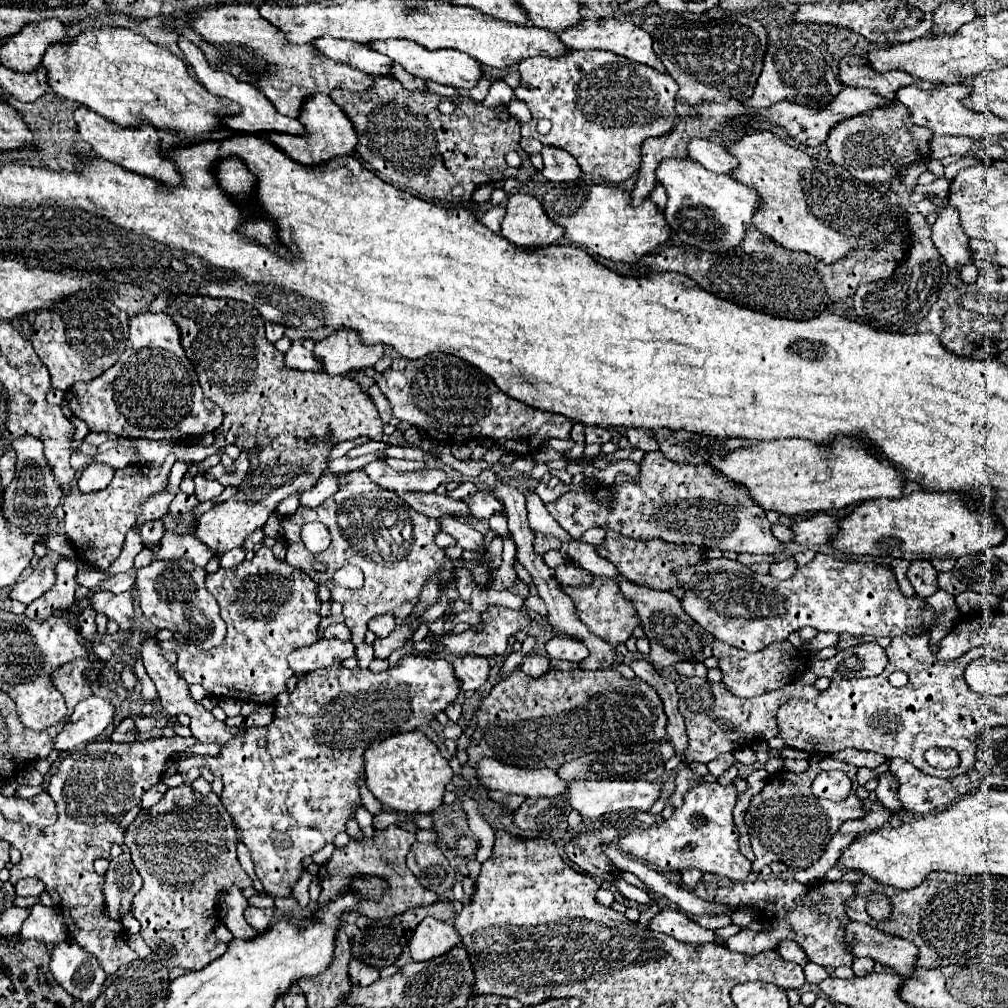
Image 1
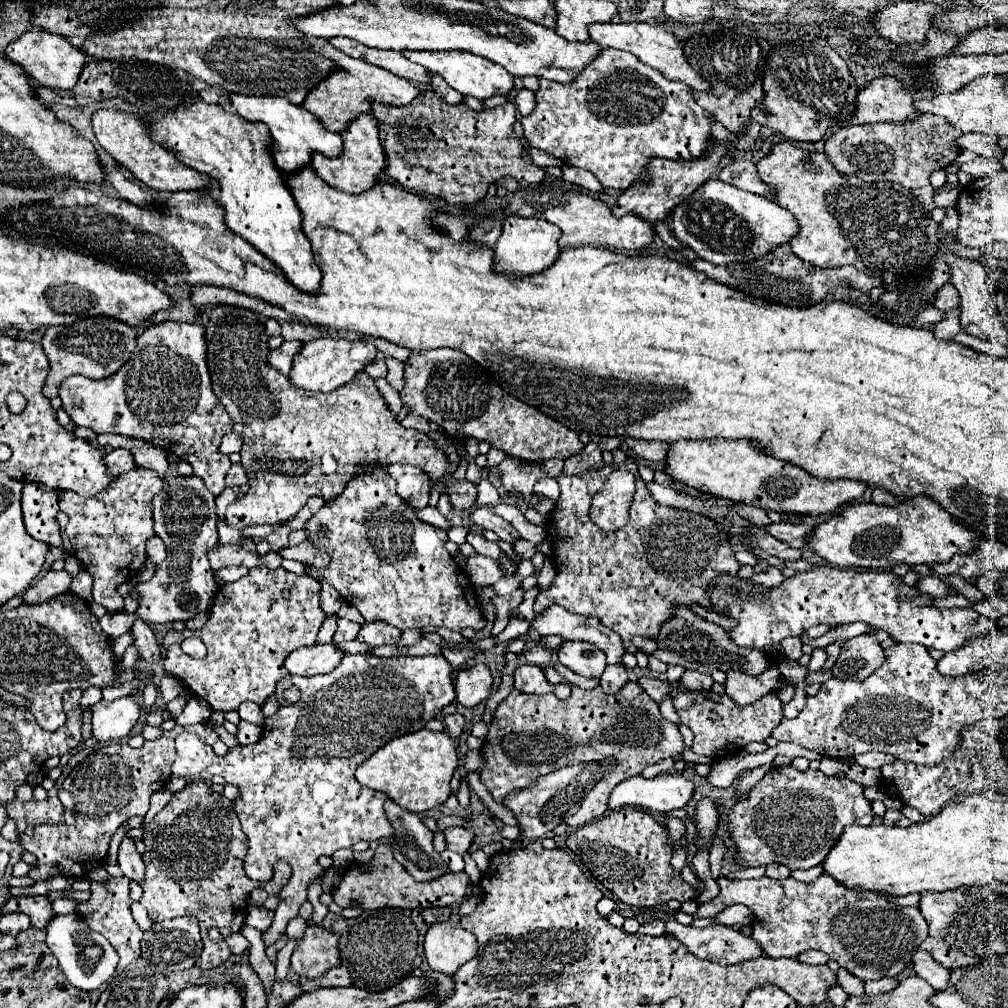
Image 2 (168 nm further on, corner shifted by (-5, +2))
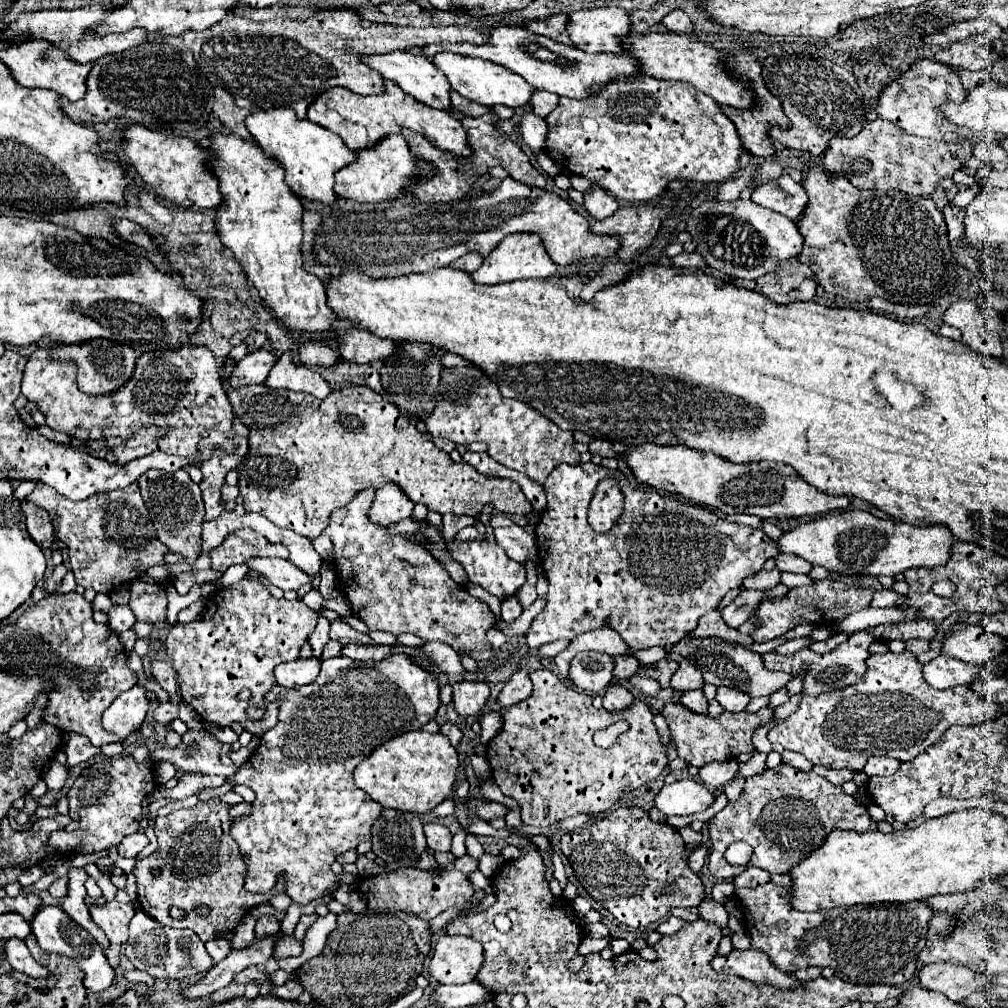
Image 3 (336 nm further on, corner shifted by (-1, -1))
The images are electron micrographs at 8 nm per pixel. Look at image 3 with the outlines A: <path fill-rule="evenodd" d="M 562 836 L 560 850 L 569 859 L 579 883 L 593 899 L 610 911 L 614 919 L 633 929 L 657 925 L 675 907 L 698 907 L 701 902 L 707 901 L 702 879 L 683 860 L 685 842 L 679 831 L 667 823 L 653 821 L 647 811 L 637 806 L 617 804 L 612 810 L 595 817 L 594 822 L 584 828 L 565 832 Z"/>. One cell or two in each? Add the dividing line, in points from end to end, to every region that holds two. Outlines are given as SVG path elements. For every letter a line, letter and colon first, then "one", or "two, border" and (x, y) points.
A: one

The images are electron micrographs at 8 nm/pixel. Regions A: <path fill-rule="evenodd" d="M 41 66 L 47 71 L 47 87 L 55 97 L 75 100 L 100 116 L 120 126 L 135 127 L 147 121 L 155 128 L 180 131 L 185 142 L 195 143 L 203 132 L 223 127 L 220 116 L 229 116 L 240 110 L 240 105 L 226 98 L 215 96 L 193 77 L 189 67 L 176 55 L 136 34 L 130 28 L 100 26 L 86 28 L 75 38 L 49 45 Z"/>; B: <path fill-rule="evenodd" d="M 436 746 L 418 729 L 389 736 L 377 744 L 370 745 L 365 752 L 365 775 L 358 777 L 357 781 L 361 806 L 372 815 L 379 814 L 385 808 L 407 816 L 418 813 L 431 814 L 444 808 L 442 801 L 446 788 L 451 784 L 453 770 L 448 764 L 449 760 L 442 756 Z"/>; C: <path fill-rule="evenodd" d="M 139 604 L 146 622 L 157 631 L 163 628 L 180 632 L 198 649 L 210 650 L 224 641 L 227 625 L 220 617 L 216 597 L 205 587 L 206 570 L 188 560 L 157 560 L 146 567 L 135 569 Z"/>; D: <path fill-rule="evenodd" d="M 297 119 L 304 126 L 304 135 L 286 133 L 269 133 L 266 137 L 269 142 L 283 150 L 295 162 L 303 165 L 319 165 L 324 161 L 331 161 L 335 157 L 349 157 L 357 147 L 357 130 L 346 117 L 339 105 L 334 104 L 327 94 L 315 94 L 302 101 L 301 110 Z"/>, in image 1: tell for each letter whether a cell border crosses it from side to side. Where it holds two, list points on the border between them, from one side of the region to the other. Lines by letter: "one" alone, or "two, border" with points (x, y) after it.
A: one
B: two, border (365, 775), (364, 782), (367, 788), (384, 807)
C: one
D: one

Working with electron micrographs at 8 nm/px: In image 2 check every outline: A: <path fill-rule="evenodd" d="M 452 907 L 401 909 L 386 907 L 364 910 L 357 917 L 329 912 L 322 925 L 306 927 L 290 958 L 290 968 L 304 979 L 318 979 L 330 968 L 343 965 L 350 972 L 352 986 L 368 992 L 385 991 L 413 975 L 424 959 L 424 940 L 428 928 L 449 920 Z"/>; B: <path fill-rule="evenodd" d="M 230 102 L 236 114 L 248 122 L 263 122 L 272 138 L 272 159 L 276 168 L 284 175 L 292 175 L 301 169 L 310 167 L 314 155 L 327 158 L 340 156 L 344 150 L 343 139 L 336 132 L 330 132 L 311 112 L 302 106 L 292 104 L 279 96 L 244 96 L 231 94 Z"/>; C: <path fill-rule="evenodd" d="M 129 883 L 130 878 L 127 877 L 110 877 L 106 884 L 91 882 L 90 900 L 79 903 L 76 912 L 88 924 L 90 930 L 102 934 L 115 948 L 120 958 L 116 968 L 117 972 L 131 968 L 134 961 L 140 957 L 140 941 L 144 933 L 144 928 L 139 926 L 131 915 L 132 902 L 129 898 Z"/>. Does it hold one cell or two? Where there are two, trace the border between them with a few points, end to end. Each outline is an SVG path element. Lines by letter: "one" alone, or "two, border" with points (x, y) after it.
A: two, border (321, 927), (328, 931), (333, 931), (339, 936), (337, 949), (341, 964)
B: one
C: one

